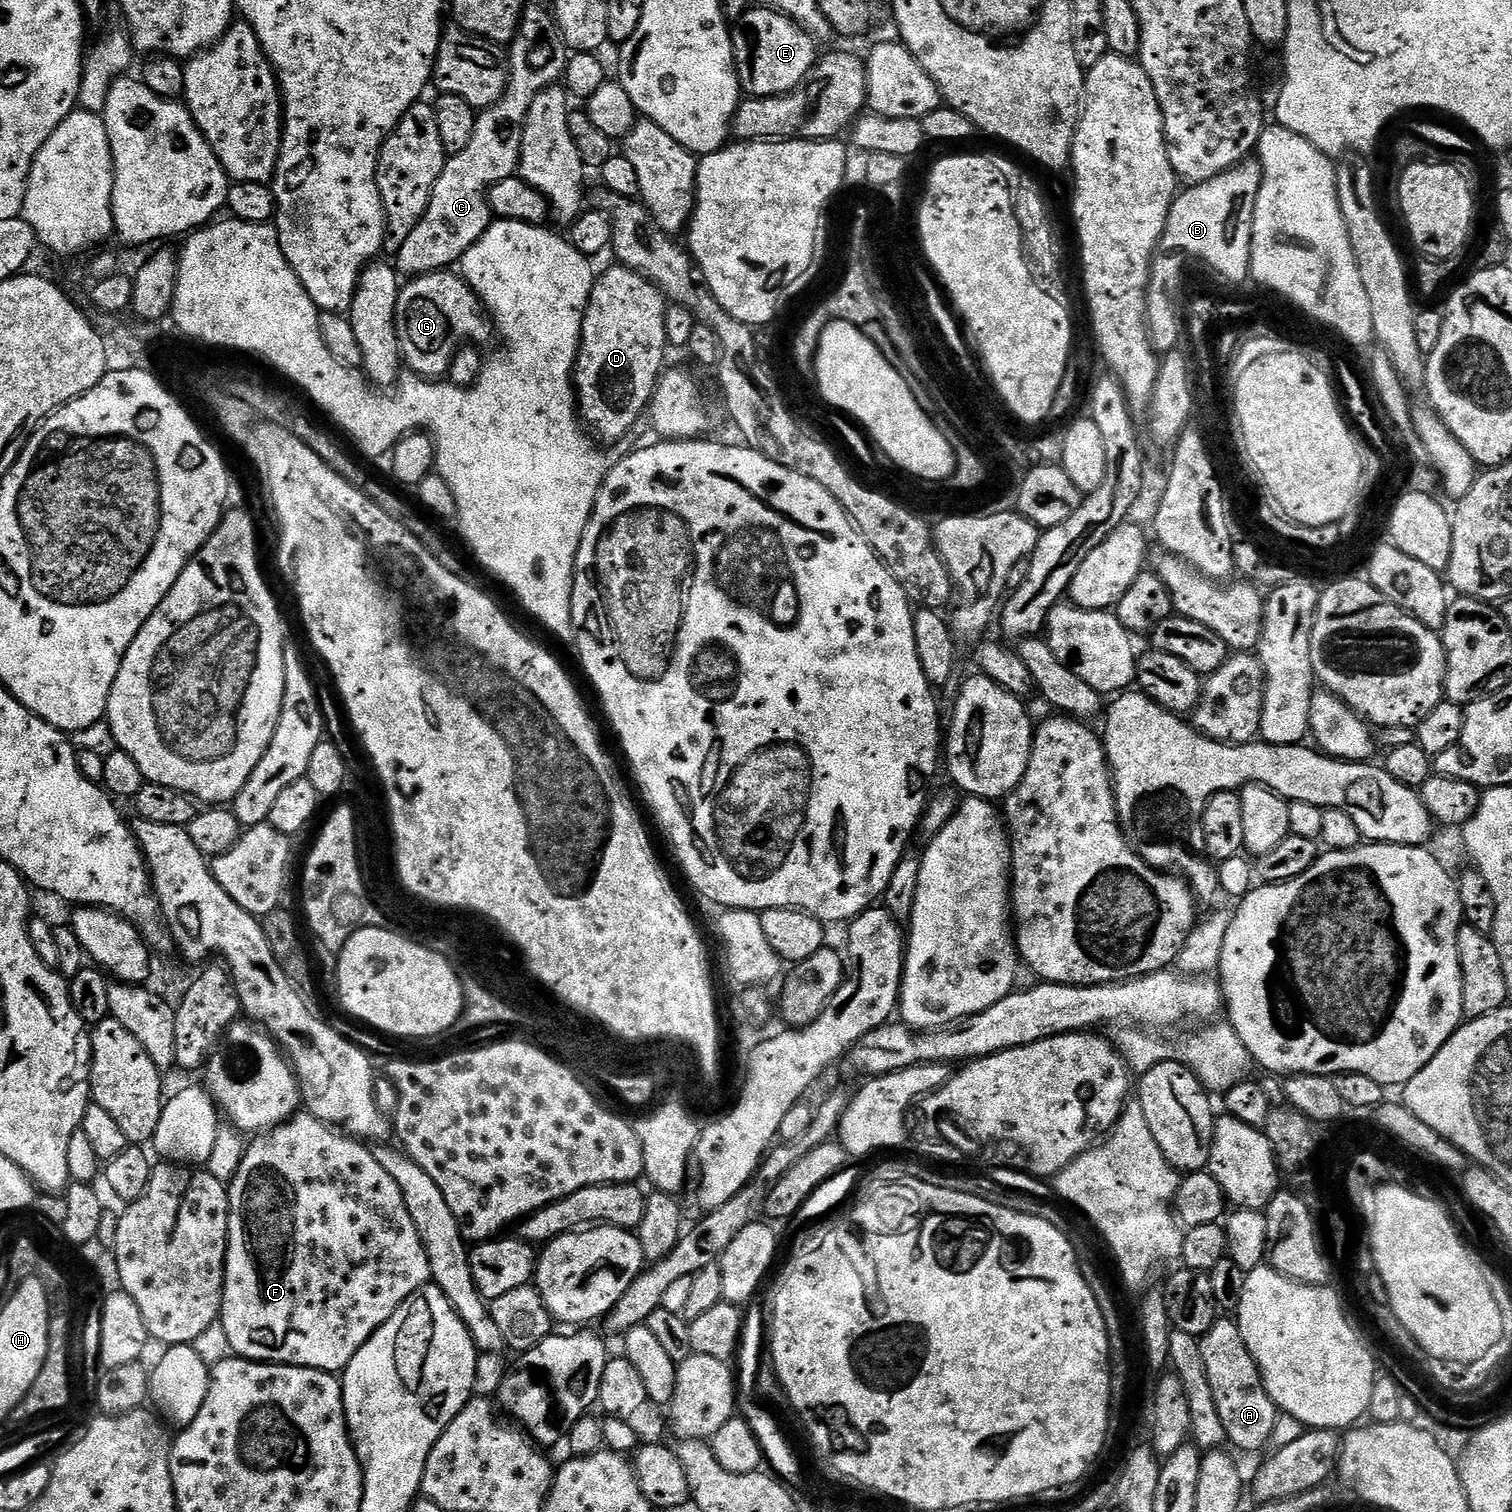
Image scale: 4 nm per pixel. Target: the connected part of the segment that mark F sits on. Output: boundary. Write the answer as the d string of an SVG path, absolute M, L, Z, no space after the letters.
M307 1114L293 1115L291 1120L284 1121L267 1134L260 1134L256 1140L244 1149L242 1166L238 1166L238 1174L227 1185L230 1214L228 1215L228 1253L224 1263L224 1302L222 1305L222 1336L235 1355L246 1360L259 1360L266 1364L289 1364L299 1368L317 1368L333 1374L343 1373L344 1368L358 1354L358 1350L375 1334L424 1284L432 1279L430 1262L426 1258L426 1250L422 1246L422 1238L418 1238L418 1230L414 1230L414 1218L410 1218L410 1210L406 1210L406 1198L402 1198L402 1190L398 1190L398 1182L382 1170L378 1158L374 1158L372 1148L367 1143L353 1138L331 1124L323 1124Z

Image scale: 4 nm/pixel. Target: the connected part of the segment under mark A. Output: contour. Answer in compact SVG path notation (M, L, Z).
M1218 1318L1214 1322L1214 1326L1210 1326L1208 1333L1199 1337L1199 1341L1202 1346L1202 1359L1206 1361L1206 1378L1210 1378L1210 1390L1214 1390L1214 1402L1218 1405L1218 1415L1222 1417L1227 1443L1229 1445L1232 1443L1233 1449L1241 1448L1244 1452L1260 1452L1264 1447L1267 1449L1272 1442L1278 1409L1266 1390L1260 1368L1254 1362L1254 1358L1242 1338L1239 1323L1235 1319Z

